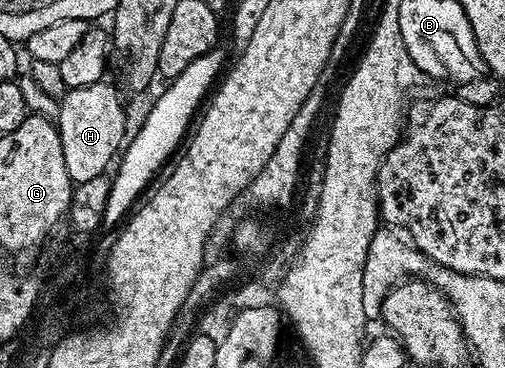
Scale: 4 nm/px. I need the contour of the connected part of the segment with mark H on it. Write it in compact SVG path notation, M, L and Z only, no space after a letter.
M99 81L66 89L59 100L60 112L55 124L62 142L65 166L74 185L104 175L111 158L116 157L126 139L125 112L119 94L107 83Z

